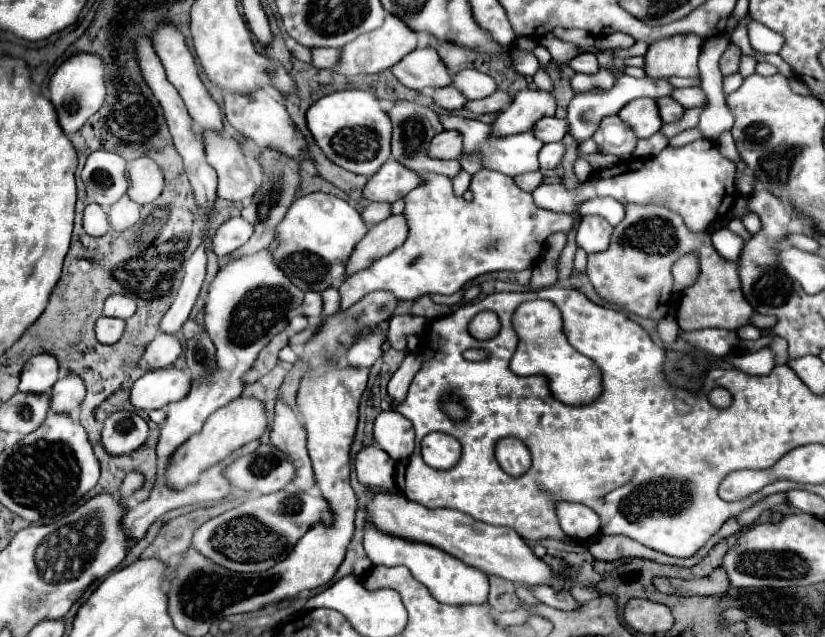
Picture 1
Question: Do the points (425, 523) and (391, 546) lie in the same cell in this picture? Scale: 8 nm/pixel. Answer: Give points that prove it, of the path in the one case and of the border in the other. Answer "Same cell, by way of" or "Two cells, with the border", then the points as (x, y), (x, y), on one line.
Two cells, with the border (367, 524), (375, 527), (378, 531), (393, 535), (394, 537), (437, 547), (453, 555), (462, 563), (480, 569), (480, 571), (487, 574)

